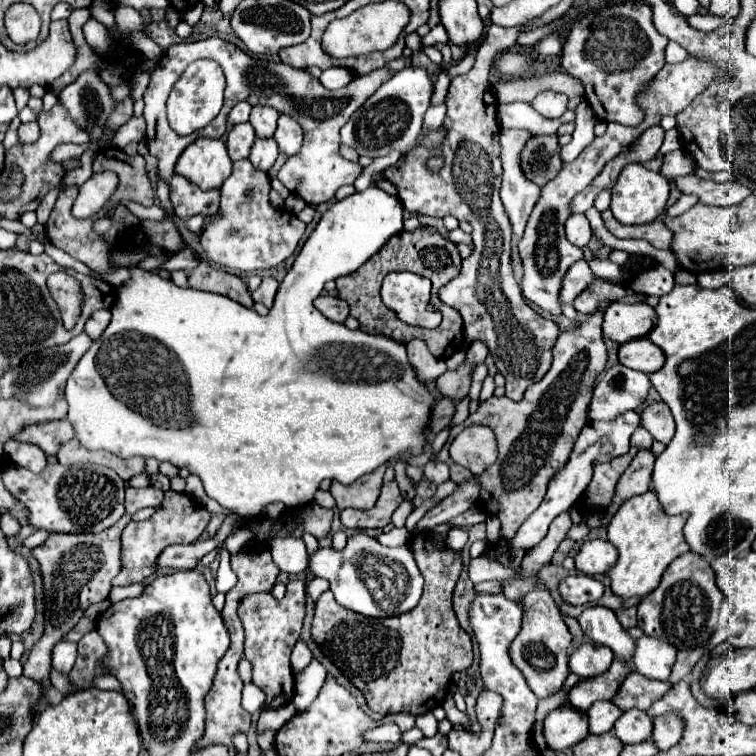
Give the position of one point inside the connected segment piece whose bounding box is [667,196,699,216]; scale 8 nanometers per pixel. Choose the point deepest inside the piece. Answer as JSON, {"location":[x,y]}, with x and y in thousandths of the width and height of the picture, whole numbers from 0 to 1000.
{"location":[905,269]}

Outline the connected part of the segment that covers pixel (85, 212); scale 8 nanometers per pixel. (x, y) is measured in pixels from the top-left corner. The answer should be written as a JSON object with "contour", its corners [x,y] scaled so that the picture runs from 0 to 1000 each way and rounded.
{"contour":[[[152,228],[123,230],[104,251],[104,259],[95,272],[98,287],[107,290],[126,286],[139,275],[144,262],[157,246],[157,235]]]}

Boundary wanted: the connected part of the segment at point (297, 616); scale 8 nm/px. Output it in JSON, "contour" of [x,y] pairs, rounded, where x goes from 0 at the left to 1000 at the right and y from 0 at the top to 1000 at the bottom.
{"contour":[[[385,767],[372,796],[356,783],[332,786],[316,799],[316,817],[324,831],[324,870],[335,878],[335,905],[353,921],[351,937],[369,937],[385,929],[390,917],[390,897],[385,892],[382,868],[403,817],[403,770]]]}

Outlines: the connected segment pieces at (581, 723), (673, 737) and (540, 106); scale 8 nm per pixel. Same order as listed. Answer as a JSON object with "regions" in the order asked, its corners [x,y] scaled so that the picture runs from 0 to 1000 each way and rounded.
{"regions":[[[[742,934],[724,944],[718,974],[729,992],[739,995],[747,989],[758,989],[779,971],[776,944],[761,939],[758,934]]],[[[874,944],[864,950],[864,974],[861,979],[872,992],[885,992],[903,974],[903,952],[896,944]]],[[[730,120],[716,122],[705,132],[705,143],[721,156],[742,156],[750,148],[750,127]]]]}

